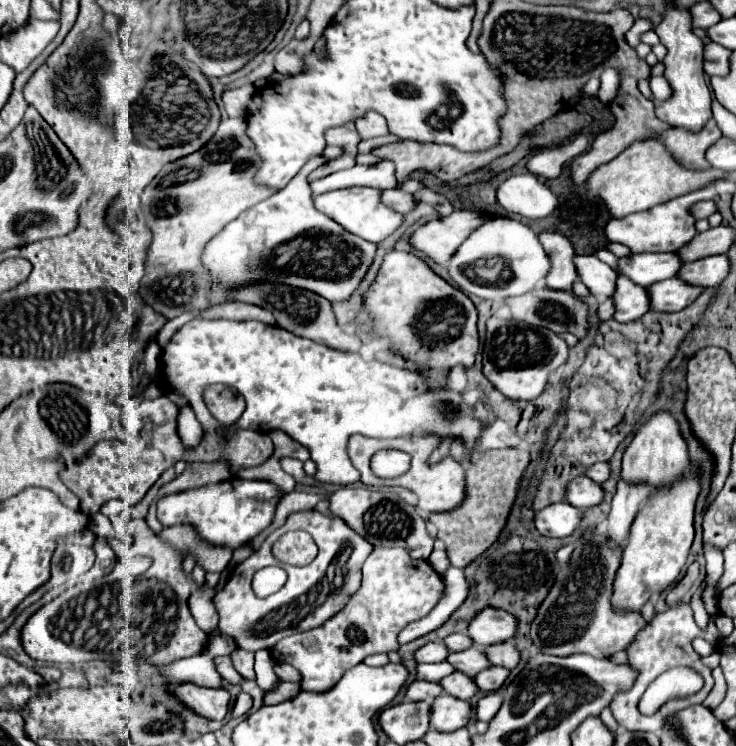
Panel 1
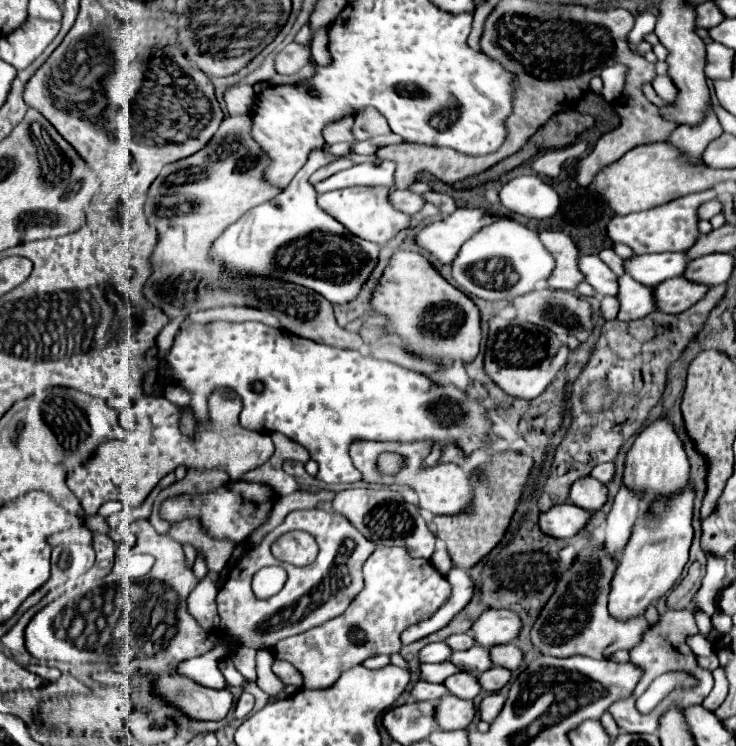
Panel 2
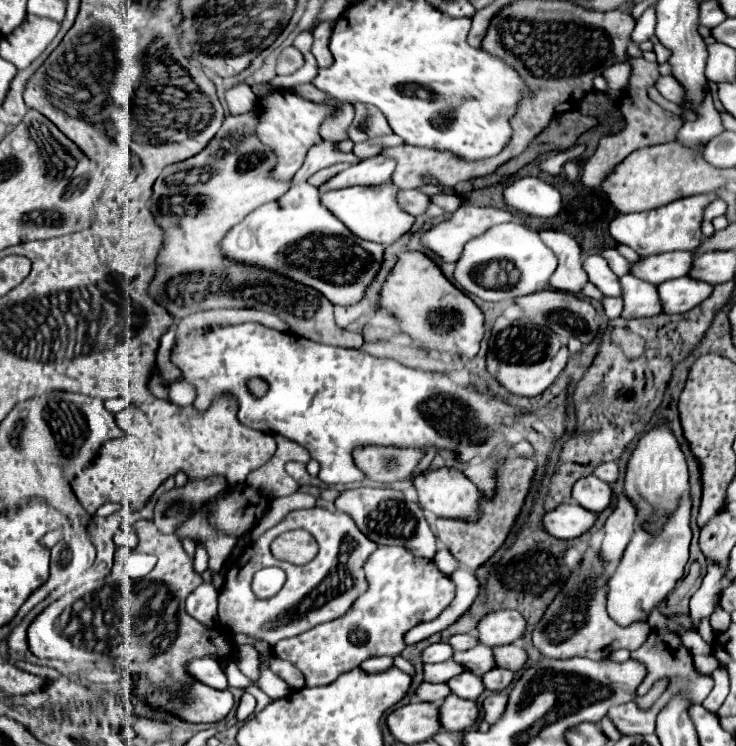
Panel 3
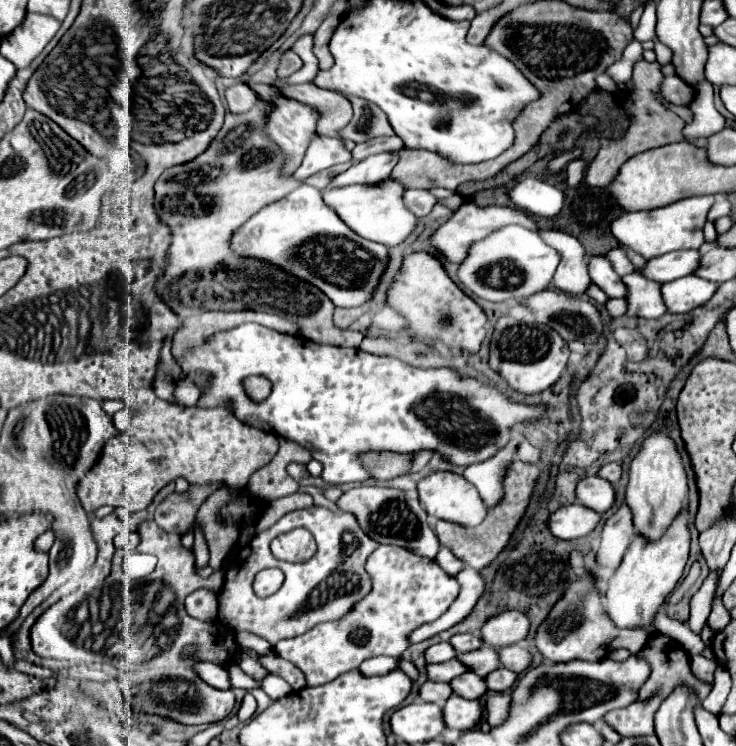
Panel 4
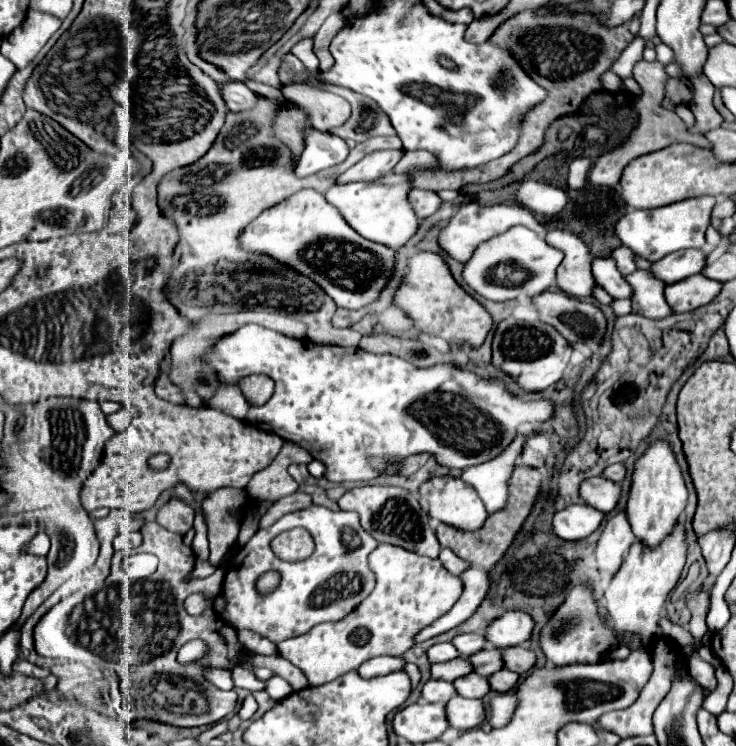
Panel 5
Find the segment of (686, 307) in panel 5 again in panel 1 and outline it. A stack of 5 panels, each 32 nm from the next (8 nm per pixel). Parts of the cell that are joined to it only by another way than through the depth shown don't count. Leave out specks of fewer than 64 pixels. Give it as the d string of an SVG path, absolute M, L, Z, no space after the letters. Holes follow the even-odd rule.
M670 278L656 282L648 288L652 296L652 310L660 312L680 312L688 304L692 304L702 292L702 286L692 286L682 278Z

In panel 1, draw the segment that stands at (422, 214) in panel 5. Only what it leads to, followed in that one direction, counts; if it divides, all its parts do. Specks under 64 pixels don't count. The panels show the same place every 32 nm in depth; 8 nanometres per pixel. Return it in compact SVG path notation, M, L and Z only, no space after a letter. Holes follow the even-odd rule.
M392 188L392 190L384 192L384 204L392 206L400 214L408 214L418 206L418 200L400 188Z

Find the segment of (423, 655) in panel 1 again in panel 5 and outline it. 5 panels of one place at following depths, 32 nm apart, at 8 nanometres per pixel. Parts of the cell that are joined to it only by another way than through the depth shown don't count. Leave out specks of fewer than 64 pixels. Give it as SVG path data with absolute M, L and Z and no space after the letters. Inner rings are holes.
M444 642L444 644L436 644L428 650L428 660L438 660L438 662L448 662L448 660L454 660L458 658L460 652L454 648L452 642Z

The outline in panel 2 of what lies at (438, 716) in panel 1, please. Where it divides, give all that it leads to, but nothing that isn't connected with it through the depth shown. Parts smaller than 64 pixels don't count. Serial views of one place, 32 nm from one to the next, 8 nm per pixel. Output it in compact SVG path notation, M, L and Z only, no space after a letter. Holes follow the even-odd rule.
M454 694L444 696L436 706L436 724L442 730L466 730L476 716L472 700L462 700Z

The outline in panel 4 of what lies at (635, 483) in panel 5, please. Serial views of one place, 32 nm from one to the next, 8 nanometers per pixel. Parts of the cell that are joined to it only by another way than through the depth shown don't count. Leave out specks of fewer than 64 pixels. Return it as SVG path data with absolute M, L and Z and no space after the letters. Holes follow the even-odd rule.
M666 430L644 440L642 450L630 464L628 478L630 482L626 490L626 504L632 512L634 532L650 542L656 542L658 538L662 538L662 534L668 530L668 526L674 522L684 502L688 500L686 472L680 462L680 454L676 452L676 446Z

